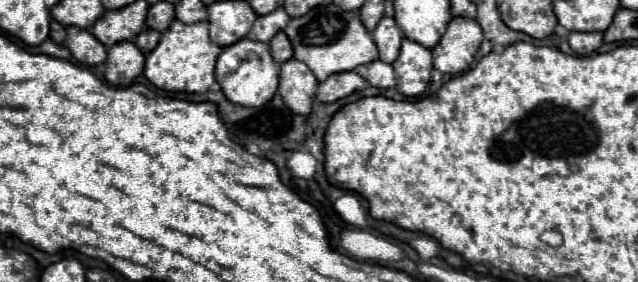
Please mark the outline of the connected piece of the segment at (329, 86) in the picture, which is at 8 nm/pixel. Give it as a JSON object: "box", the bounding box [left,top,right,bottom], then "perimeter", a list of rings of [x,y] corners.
{"box":[317,72,365,102],"perimeter":[[[339,72],[331,74],[327,80],[319,82],[317,86],[317,100],[321,102],[335,102],[353,94],[355,90],[365,88],[365,80],[357,72]]]}

